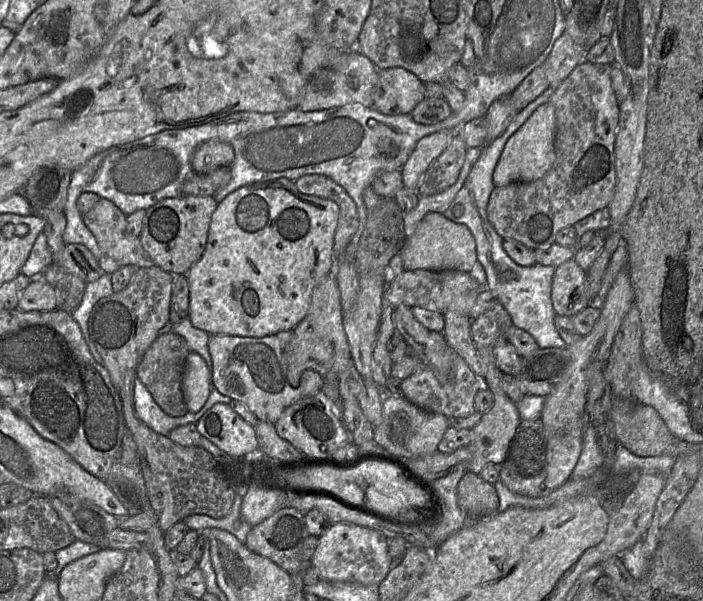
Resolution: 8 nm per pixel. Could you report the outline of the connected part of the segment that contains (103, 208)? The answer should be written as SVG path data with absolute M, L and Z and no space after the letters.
M101 197L88 212L82 215L84 224L95 237L100 249L99 265L103 273L111 274L125 265L138 267L155 265L144 250L139 236L126 233L126 216L112 201L104 197Z

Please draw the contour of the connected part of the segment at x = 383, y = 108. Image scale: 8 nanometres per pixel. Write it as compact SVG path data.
M402 67L378 71L373 107L379 112L387 115L408 114L424 98L425 84L412 72Z

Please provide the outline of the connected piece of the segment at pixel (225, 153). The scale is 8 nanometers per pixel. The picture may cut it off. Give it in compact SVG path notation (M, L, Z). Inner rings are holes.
M209 140L197 147L191 165L195 173L207 174L222 167L230 167L234 157L234 149L230 144Z

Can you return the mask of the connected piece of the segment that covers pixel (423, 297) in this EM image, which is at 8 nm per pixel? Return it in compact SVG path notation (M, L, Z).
M426 269L404 270L388 284L384 293L384 300L391 307L405 305L412 308L419 306L437 311L443 315L447 312L455 311L469 316L482 288L469 272Z

